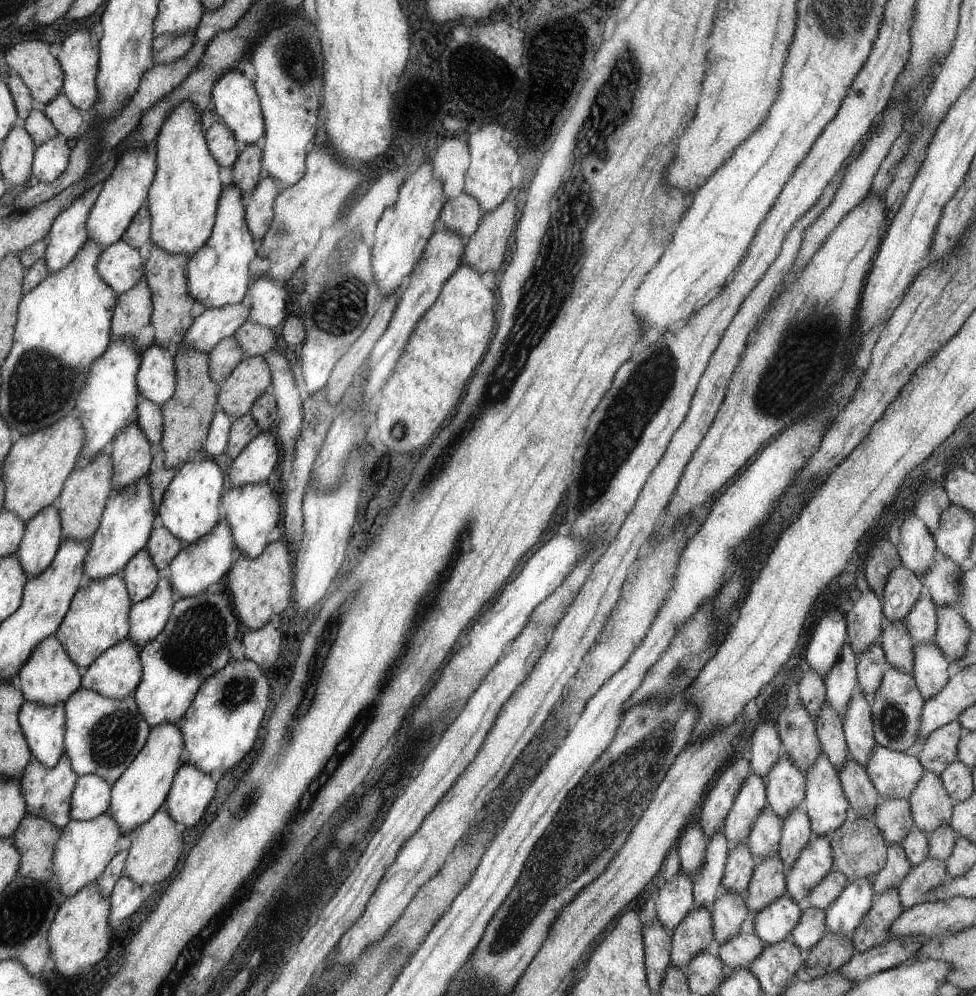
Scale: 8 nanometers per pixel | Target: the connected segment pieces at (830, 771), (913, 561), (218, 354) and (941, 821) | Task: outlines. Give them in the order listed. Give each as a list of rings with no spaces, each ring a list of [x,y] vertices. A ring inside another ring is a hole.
[[[824,754],[805,773],[806,791],[802,806],[812,821],[814,838],[830,837],[845,824],[849,799],[844,798],[845,790],[838,780],[839,774]]]
[[[915,514],[908,516],[899,530],[901,564],[922,578],[935,561],[937,546],[934,537]]]
[[[232,335],[223,338],[209,352],[210,374],[216,382],[221,384],[236,370],[237,366],[246,357],[237,338]]]
[[[925,770],[922,780],[920,780],[919,785],[911,792],[911,795],[907,800],[912,805],[915,827],[922,832],[929,835],[931,832],[934,832],[935,828],[949,826],[953,813],[953,806],[956,802],[948,796],[948,793],[937,774]]]

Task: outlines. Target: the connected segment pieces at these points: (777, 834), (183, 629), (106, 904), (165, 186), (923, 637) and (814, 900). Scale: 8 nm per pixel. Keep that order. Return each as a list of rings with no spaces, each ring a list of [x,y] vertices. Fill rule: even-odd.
[[[768,806],[752,825],[747,849],[760,859],[773,857],[779,851],[783,820]]]
[[[218,587],[214,594],[206,591],[176,600],[165,630],[141,648],[144,676],[133,695],[151,728],[164,721],[184,718],[201,684],[230,662],[228,644],[232,636],[236,637],[238,626],[230,600],[226,594],[218,594]]]
[[[87,884],[74,896],[68,897],[58,907],[56,918],[49,932],[49,944],[52,950],[52,961],[58,972],[72,978],[82,974],[88,966],[100,962],[112,946],[114,934],[110,930],[111,900],[99,889],[99,884]]]
[[[182,101],[175,106],[162,123],[161,130],[157,134],[155,145],[157,147],[157,172],[156,180],[149,188],[149,196],[146,206],[151,214],[151,240],[166,252],[177,255],[184,253],[190,256],[201,246],[204,246],[213,232],[214,216],[217,216],[218,198],[221,198],[222,182],[220,182],[219,161],[213,155],[209,146],[206,146],[202,126],[200,126],[200,114],[192,101]]]
[[[919,598],[919,601],[912,607],[912,610],[906,617],[906,626],[908,632],[911,634],[915,644],[920,643],[934,643],[932,639],[937,631],[937,607],[936,604],[929,599]]]
[[[830,871],[819,883],[803,898],[799,904],[802,909],[812,907],[825,911],[848,886],[849,880],[838,871]]]

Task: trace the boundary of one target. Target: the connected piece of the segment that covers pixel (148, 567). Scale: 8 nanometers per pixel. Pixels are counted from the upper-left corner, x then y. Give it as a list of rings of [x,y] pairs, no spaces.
[[[142,550],[129,560],[129,564],[121,572],[121,576],[127,584],[132,602],[140,603],[157,590],[161,572],[153,563],[152,554]]]

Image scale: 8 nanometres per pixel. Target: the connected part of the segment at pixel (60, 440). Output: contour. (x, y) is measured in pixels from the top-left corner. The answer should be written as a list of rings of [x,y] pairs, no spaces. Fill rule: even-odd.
[[[68,414],[52,426],[19,436],[3,466],[7,480],[6,508],[25,523],[61,496],[69,475],[76,470],[83,452],[85,430],[76,414]]]

